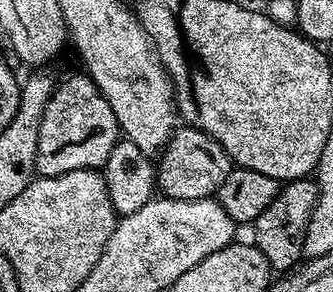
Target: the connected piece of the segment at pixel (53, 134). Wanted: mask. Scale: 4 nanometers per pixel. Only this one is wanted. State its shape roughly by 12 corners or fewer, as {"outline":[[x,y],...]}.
{"outline":[[87,74],[55,85],[36,171],[103,169],[122,133]]}

